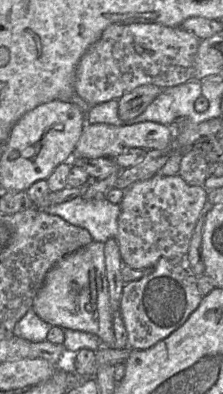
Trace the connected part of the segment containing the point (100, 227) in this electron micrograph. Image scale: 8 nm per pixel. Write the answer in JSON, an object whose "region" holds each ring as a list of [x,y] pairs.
{"region":[[[77,196],[43,210],[62,217],[72,225],[88,230],[93,241],[105,243],[110,238],[117,239],[120,204],[113,204],[106,198],[85,200],[82,196]]]}

